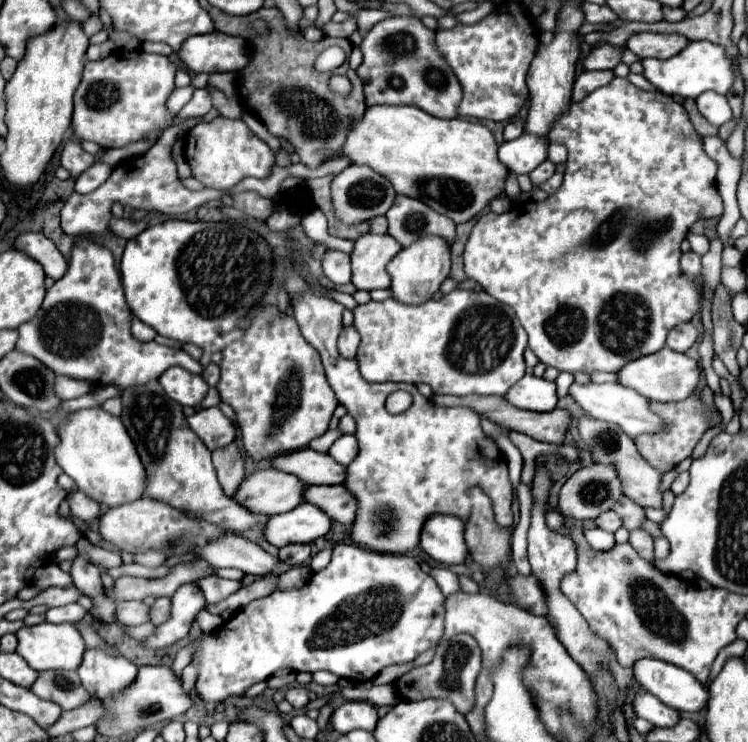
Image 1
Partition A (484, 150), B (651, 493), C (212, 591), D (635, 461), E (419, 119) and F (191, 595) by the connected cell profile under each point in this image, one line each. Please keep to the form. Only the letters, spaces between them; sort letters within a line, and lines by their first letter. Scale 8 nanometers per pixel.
A E
B D
C
F

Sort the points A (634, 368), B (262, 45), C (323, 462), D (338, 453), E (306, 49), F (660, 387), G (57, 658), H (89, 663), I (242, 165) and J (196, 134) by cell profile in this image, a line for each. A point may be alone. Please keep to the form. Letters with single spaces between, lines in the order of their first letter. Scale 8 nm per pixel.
A F
B E
C
D
G
H
I J

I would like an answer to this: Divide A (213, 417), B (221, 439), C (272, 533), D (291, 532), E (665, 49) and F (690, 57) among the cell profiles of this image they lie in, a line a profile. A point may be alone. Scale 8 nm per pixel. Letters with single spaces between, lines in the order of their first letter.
A B
C D
E
F

